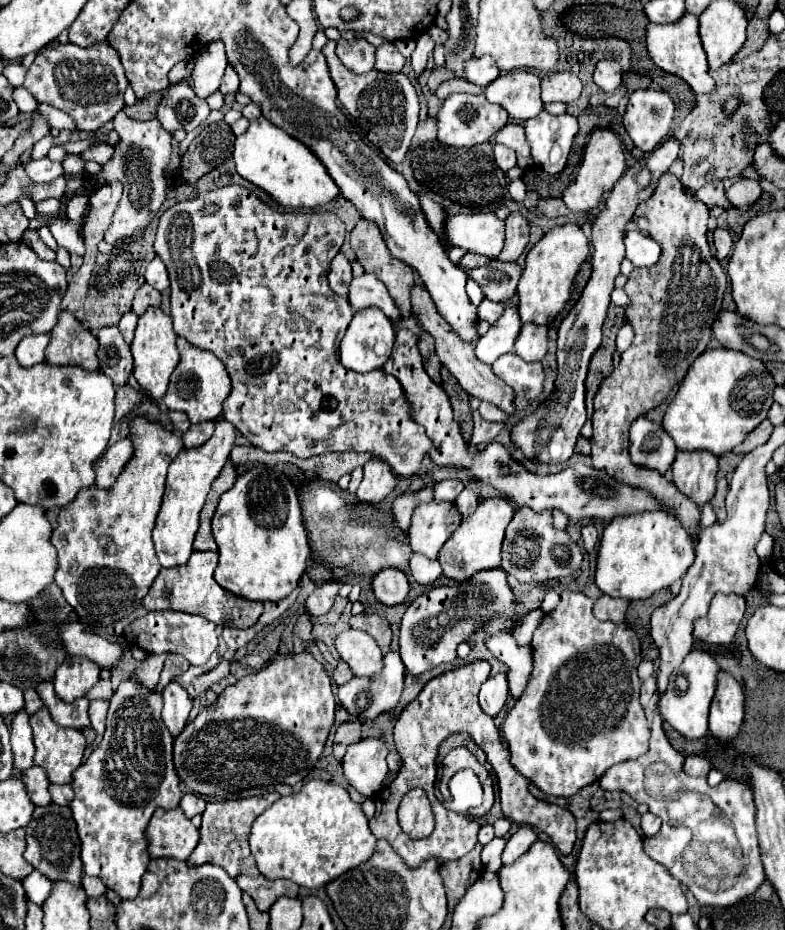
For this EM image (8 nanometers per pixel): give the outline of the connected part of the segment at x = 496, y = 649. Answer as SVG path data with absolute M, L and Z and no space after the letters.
M494 635L488 639L488 649L494 657L508 665L508 687L510 695L518 699L528 685L532 673L532 651L530 647L520 647L512 635Z

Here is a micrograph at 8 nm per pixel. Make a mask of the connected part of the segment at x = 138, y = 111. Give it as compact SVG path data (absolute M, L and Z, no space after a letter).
M150 93L150 95L146 95L144 99L138 99L132 107L126 105L122 111L124 111L128 117L132 117L132 119L142 119L142 121L154 119L154 117L156 117L154 113L156 113L156 107L158 107L162 95L164 95L164 93Z

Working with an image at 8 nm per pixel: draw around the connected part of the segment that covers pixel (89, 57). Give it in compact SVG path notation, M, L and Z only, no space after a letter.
M108 41L90 47L76 47L72 43L46 47L30 65L24 87L38 103L48 103L68 113L80 131L96 131L106 125L124 107L124 89L128 79L124 75L118 51Z

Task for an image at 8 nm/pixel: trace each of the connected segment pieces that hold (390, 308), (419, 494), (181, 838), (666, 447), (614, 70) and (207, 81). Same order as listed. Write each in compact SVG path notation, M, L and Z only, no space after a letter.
M364 273L362 277L352 279L350 283L350 305L360 311L360 309L368 309L368 307L378 307L384 311L384 315L388 315L394 323L398 323L402 319L400 309L396 307L394 299L390 297L386 285L372 273Z
M430 487L426 489L420 489L416 493L404 493L400 497L394 499L392 503L392 517L394 517L394 523L402 529L402 531L408 531L410 527L410 519L412 519L412 513L416 509L416 505L420 505L422 501L432 501L432 491Z
M180 807L156 809L146 827L146 839L148 853L152 859L158 857L186 859L198 845L200 833Z
M640 415L632 421L628 437L630 457L636 465L650 467L660 473L668 471L676 455L676 445L674 439L668 439L668 433L660 423L654 423L646 415Z
M614 59L598 61L598 65L594 69L594 83L606 93L616 91L622 85L622 69L620 69L618 61L614 61Z
M218 39L202 47L202 51L194 57L194 91L200 99L206 99L212 91L220 87L220 79L228 65L224 43Z

